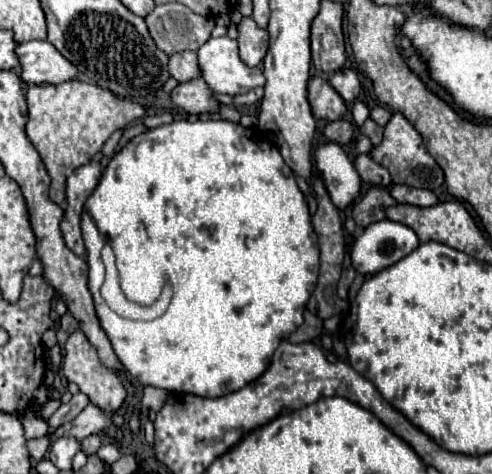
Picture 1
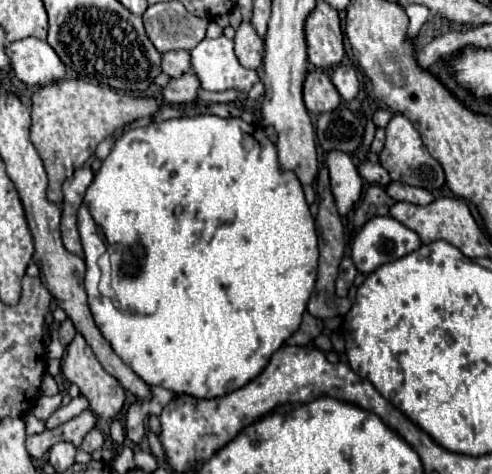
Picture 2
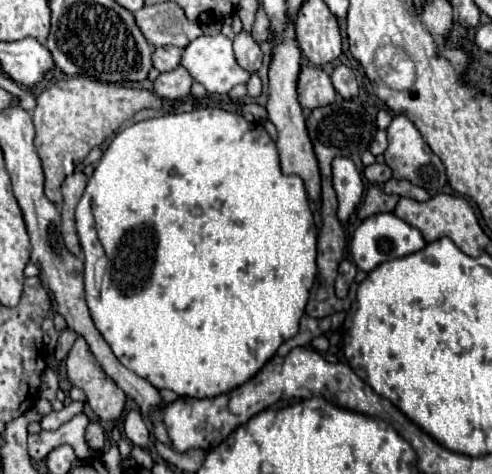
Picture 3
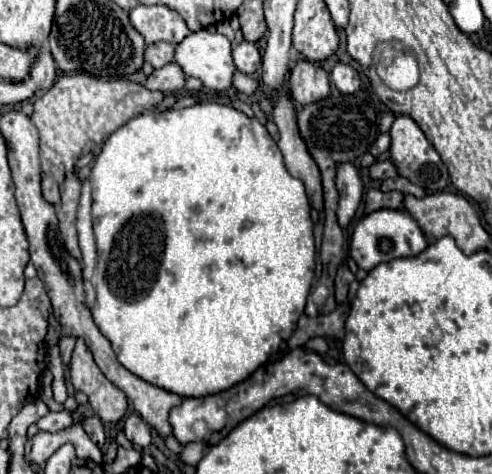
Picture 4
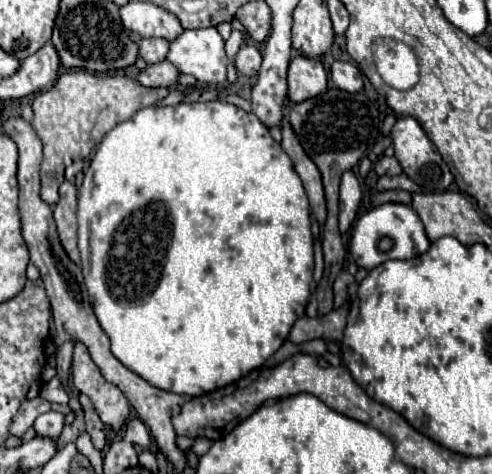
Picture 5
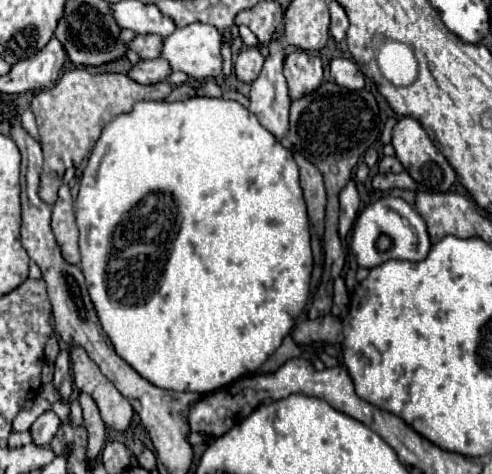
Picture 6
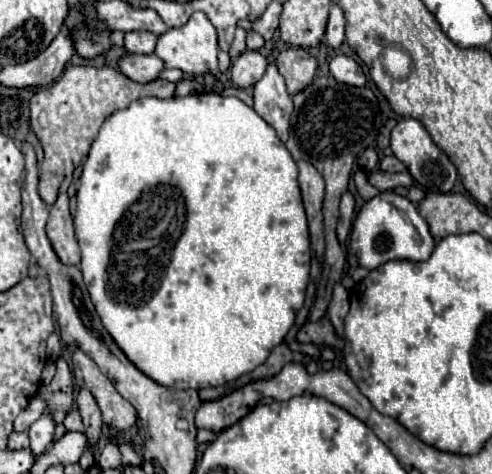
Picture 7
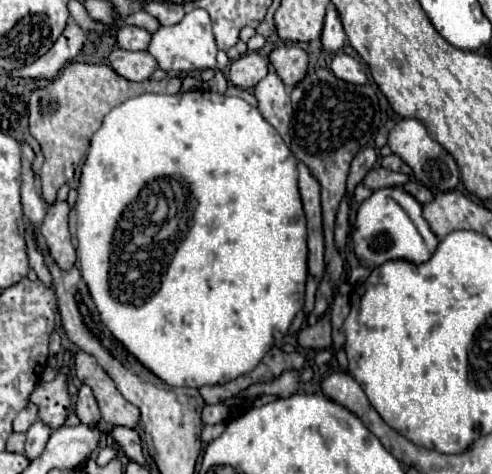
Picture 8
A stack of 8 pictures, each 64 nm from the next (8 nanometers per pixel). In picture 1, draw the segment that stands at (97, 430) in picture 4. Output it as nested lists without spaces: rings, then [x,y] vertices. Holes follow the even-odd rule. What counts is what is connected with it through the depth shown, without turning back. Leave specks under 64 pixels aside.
[[[92,434],[92,436],[88,436],[88,438],[84,438],[84,440],[80,442],[80,450],[82,450],[86,456],[96,454],[96,450],[98,450],[100,446],[102,446],[102,440],[100,440],[98,434]]]

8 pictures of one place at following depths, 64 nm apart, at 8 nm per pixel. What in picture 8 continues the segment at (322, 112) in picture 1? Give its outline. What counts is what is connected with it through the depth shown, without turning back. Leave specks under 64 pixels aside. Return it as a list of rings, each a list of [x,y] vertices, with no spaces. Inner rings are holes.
[[[280,46],[268,54],[272,68],[282,78],[282,82],[290,88],[298,84],[308,70],[308,54],[300,46]]]

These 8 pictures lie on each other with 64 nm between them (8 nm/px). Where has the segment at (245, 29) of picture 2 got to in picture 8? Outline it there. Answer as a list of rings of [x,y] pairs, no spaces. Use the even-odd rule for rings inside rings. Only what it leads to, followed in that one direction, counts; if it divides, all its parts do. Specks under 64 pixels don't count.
[[[248,52],[234,60],[228,68],[228,78],[238,88],[254,88],[268,74],[268,60],[258,52]]]

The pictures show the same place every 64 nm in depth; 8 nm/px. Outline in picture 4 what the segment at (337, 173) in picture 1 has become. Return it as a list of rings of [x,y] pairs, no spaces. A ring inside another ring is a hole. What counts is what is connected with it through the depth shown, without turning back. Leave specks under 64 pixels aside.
[[[346,162],[338,164],[338,174],[336,174],[336,186],[340,192],[340,206],[338,206],[338,222],[342,228],[348,226],[352,216],[358,210],[358,204],[362,200],[362,182],[356,172],[356,168]]]

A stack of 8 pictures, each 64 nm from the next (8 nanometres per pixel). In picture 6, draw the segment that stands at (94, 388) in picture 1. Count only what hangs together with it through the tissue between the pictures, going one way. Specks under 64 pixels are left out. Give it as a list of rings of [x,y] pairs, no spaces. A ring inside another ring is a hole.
[[[74,348],[70,352],[70,362],[72,362],[74,384],[82,392],[86,392],[94,398],[106,426],[110,426],[114,430],[130,428],[132,418],[134,418],[134,410],[132,410],[130,402],[100,372],[98,364],[88,358],[86,350],[84,348]]]

